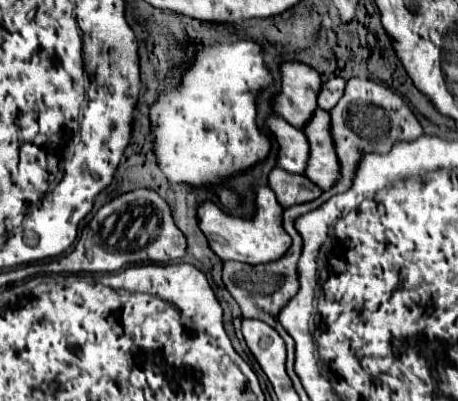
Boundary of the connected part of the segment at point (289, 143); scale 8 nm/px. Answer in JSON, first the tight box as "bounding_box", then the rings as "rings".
{"bounding_box":[266,115,308,173],"rings":[[[276,115],[266,117],[266,127],[278,143],[278,167],[290,173],[302,173],[304,161],[308,161],[308,141],[304,141],[304,133]]]}

